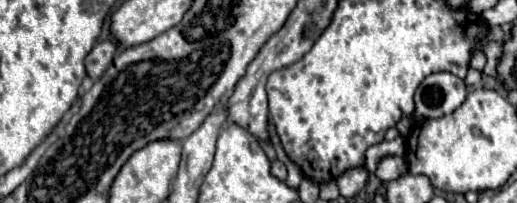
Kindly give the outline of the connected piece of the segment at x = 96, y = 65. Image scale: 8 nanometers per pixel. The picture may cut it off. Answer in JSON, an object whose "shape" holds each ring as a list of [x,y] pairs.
{"shape":[[[110,39],[110,41],[104,41],[104,43],[96,43],[94,49],[90,51],[88,59],[86,59],[86,71],[92,79],[98,79],[106,67],[112,63],[114,59],[114,53],[116,53],[116,43]]]}

